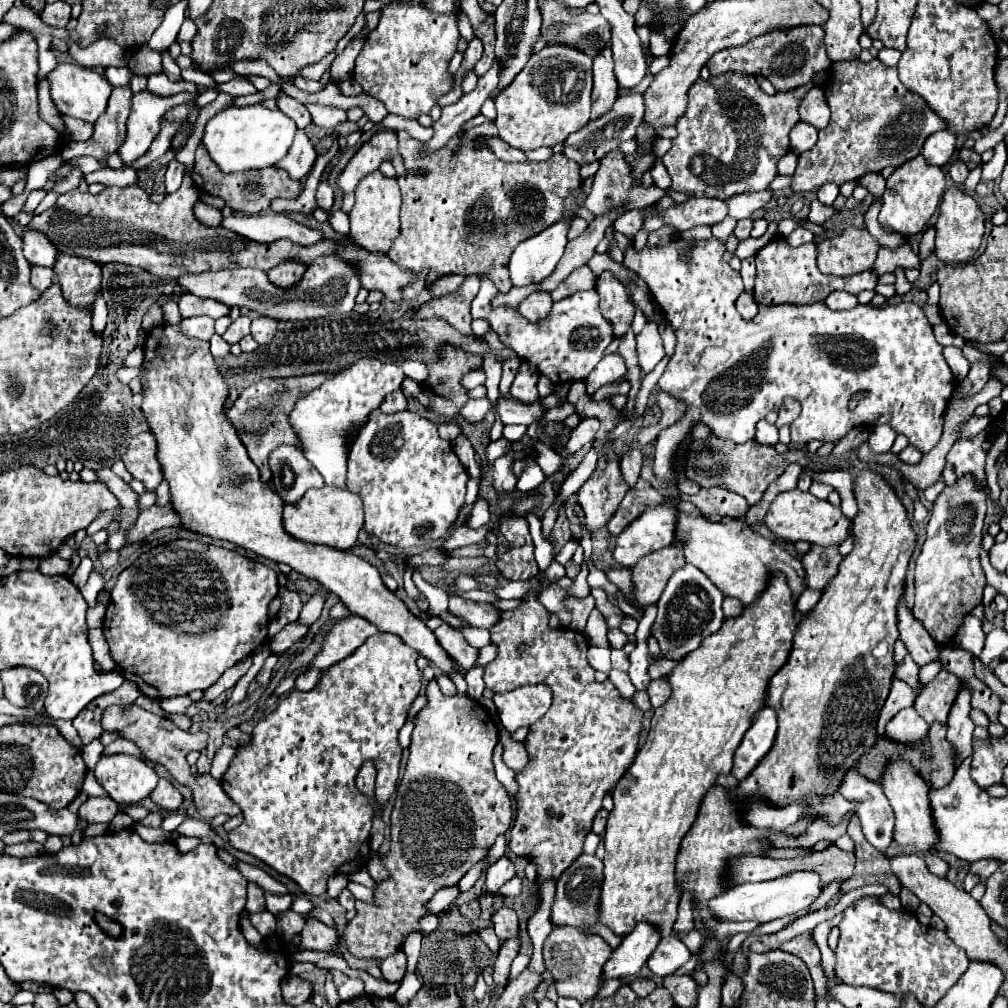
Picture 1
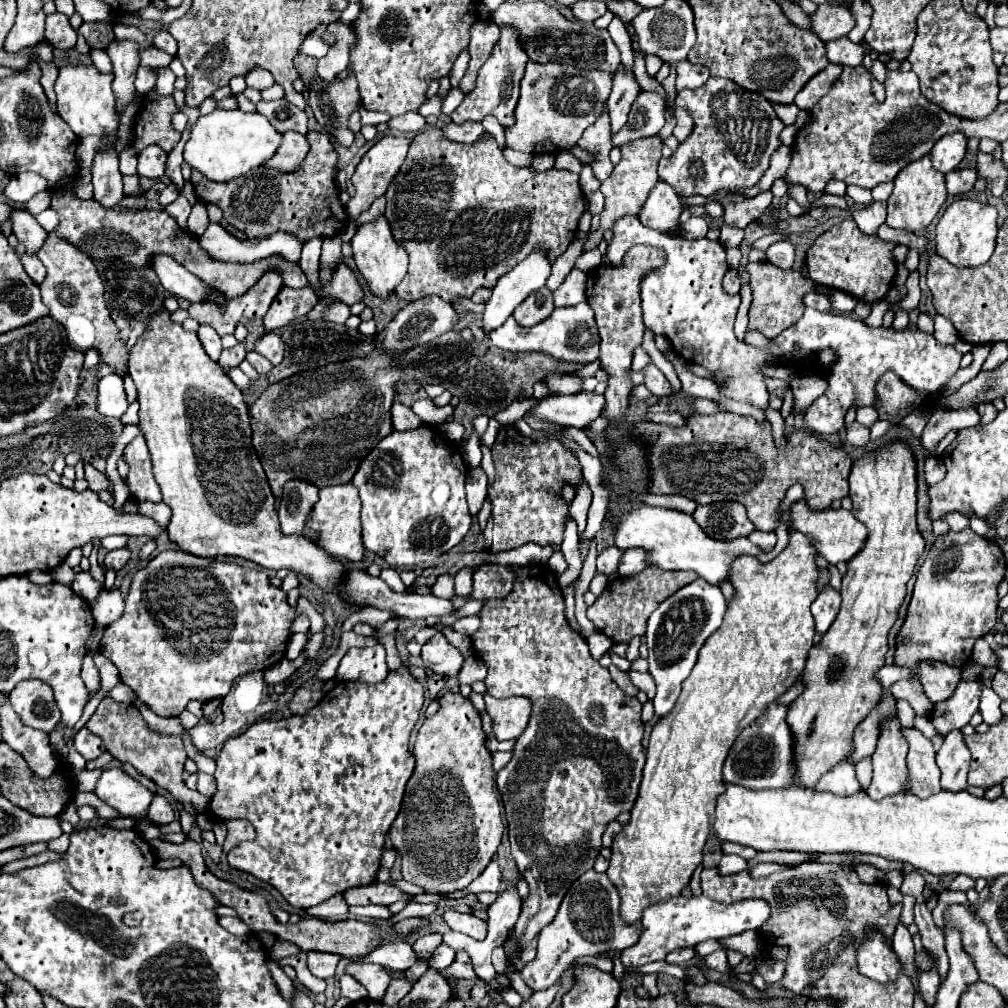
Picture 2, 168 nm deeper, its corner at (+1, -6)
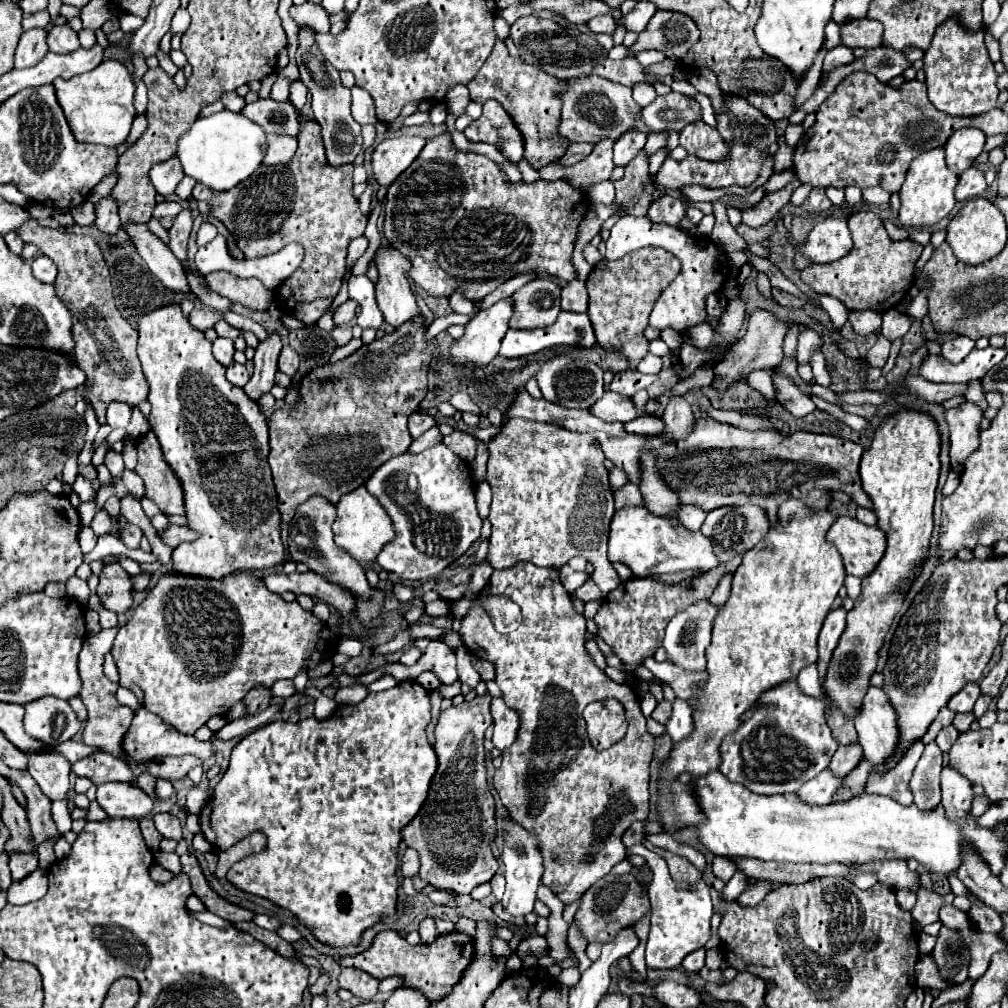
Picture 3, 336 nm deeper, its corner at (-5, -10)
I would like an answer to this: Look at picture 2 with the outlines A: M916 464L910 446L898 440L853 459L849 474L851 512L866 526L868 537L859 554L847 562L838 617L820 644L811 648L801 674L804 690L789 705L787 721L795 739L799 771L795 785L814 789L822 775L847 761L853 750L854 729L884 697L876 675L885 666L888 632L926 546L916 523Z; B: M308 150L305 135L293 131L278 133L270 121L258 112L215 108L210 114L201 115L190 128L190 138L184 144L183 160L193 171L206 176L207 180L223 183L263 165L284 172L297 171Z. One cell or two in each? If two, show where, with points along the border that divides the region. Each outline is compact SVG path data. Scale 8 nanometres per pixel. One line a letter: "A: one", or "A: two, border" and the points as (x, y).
A: one
B: two, border (281, 133), (281, 139), (276, 150), (265, 164)

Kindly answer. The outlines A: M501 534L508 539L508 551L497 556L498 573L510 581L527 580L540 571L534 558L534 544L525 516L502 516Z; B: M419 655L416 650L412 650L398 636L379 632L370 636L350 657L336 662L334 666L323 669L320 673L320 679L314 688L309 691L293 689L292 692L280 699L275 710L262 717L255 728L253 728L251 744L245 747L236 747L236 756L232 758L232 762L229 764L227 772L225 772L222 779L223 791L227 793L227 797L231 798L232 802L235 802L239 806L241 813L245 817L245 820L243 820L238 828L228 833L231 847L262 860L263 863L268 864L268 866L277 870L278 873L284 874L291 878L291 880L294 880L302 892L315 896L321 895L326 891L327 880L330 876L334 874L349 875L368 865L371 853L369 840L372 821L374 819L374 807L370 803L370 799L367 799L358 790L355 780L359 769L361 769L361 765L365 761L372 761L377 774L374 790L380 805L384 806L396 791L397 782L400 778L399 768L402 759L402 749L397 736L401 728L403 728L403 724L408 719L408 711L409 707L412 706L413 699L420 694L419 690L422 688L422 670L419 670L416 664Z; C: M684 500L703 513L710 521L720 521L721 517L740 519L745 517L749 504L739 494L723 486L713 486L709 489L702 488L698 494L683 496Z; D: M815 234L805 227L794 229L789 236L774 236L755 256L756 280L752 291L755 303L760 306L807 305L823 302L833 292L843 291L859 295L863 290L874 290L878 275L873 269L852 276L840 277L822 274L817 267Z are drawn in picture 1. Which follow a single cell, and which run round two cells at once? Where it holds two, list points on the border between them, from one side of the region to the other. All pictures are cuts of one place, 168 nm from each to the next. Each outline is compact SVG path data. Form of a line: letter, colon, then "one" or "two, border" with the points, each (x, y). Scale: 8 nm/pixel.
A: one
B: one
C: one
D: two, border (786, 238), (794, 246), (808, 242), (814, 243)

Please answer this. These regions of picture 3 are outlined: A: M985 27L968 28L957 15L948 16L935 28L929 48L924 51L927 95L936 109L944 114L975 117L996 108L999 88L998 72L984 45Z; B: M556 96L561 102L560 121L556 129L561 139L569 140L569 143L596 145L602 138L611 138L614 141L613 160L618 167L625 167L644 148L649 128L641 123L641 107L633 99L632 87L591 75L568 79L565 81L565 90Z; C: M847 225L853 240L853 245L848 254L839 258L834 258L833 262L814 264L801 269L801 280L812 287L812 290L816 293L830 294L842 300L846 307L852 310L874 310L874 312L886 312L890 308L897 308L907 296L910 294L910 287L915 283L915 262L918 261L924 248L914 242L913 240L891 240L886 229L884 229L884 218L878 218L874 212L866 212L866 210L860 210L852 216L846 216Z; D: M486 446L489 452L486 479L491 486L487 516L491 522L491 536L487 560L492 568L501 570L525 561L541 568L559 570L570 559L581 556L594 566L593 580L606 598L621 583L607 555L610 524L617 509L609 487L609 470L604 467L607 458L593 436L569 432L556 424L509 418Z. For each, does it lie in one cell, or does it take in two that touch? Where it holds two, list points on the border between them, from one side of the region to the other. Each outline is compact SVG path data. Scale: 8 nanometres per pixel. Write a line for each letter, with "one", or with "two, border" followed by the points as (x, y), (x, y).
A: one
B: two, border (647, 133), (639, 128), (629, 127), (615, 141)
C: one
D: one

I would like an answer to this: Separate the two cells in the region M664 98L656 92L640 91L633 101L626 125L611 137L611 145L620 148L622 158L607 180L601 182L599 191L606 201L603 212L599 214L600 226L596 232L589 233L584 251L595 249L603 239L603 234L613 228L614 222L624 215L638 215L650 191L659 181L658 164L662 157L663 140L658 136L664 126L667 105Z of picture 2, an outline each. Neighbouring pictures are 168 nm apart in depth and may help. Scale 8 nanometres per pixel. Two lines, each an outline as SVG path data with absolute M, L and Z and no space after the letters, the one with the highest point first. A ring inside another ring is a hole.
M640 91L633 101L626 125L611 137L611 145L620 147L624 143L658 135L664 126L667 105L656 92Z
M654 135L624 143L619 147L622 158L619 164L615 166L610 177L601 182L599 189L606 201L603 212L599 214L600 226L596 232L589 233L588 241L584 245L584 251L597 248L603 239L603 234L613 228L616 220L621 219L624 215L638 215L643 203L647 200L647 196L650 195L650 191L659 181L657 169L662 157L662 146L663 140L658 135Z

